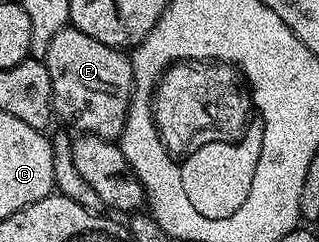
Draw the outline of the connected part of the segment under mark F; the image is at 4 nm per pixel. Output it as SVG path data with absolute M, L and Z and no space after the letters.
M74 26L53 34L45 59L51 83L51 106L56 117L72 124L79 134L118 141L125 126L135 79L131 57L124 49L110 48Z

